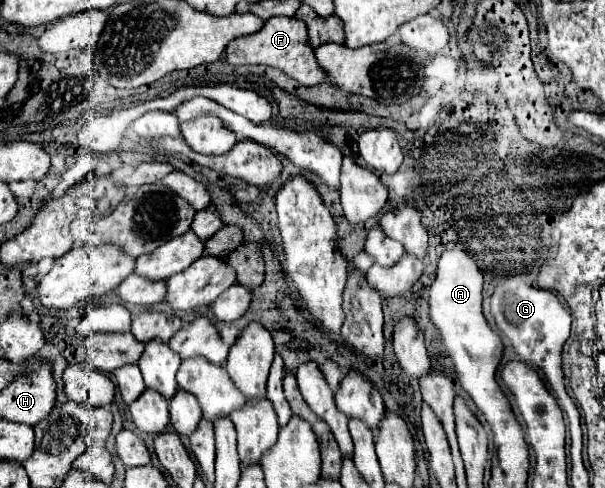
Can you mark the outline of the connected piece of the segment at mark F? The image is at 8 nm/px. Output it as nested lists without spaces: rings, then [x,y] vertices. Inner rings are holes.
[[[276,17],[268,19],[264,27],[250,37],[244,39],[234,39],[230,47],[226,47],[226,63],[230,65],[266,65],[266,67],[276,67],[284,71],[288,77],[298,81],[304,87],[318,85],[326,79],[324,69],[316,63],[314,59],[314,49],[308,47],[308,37],[306,37],[306,27],[294,17]]]

